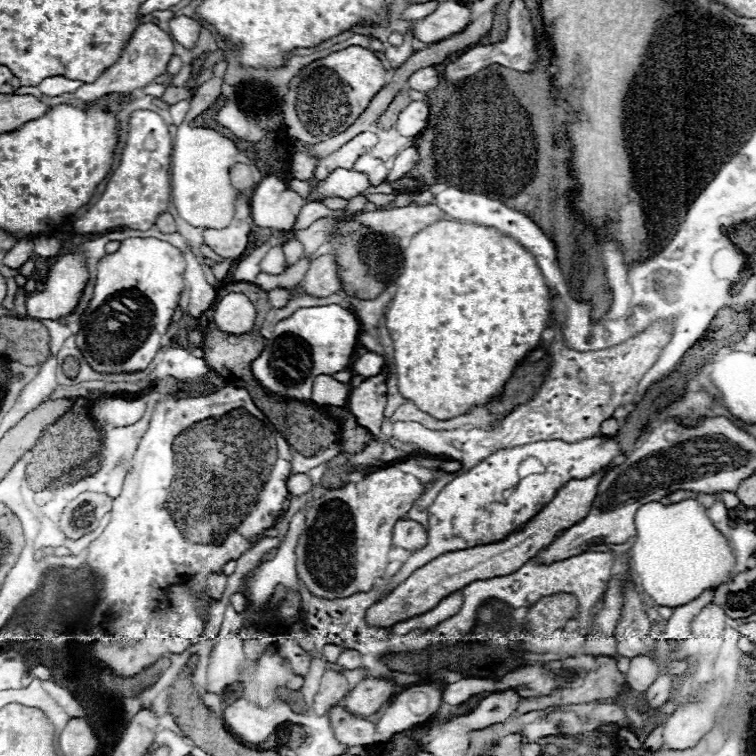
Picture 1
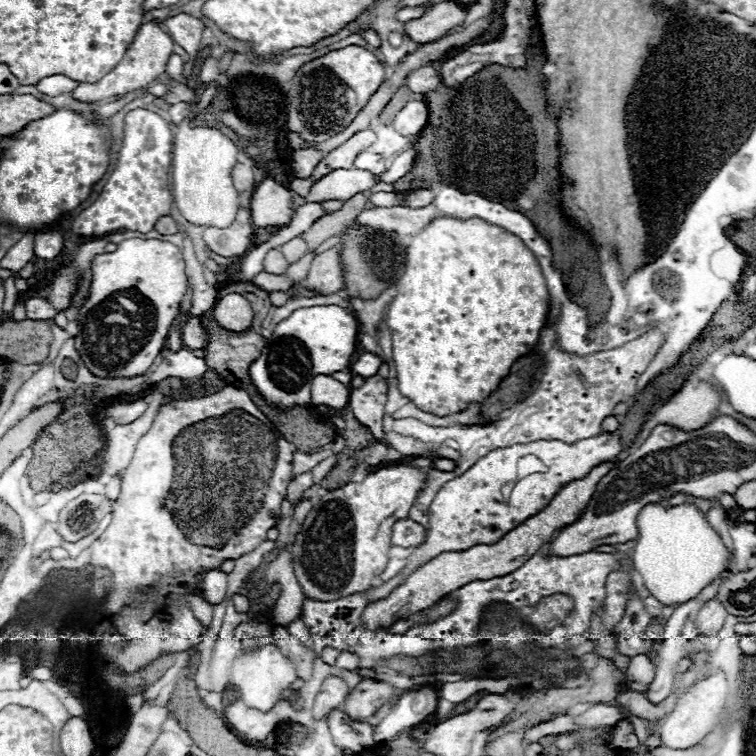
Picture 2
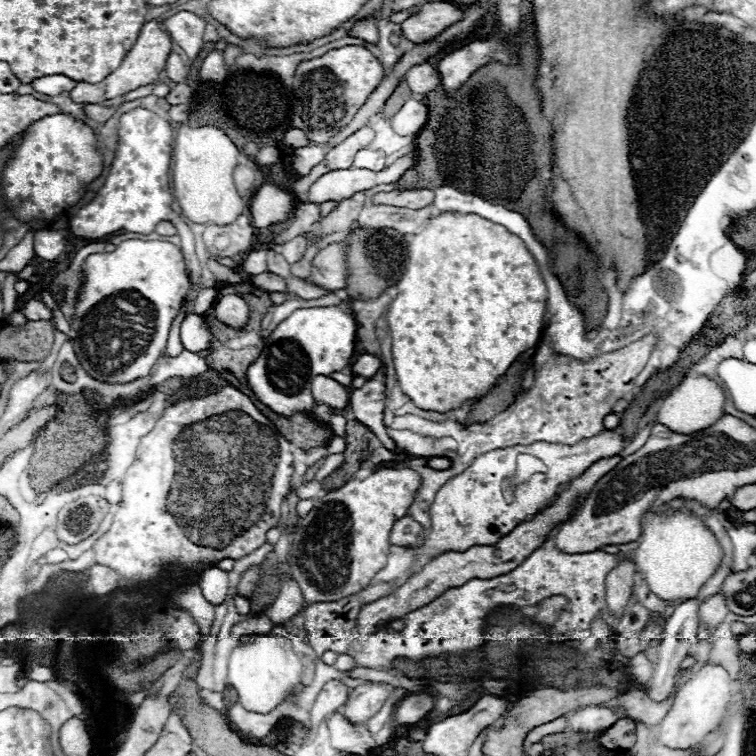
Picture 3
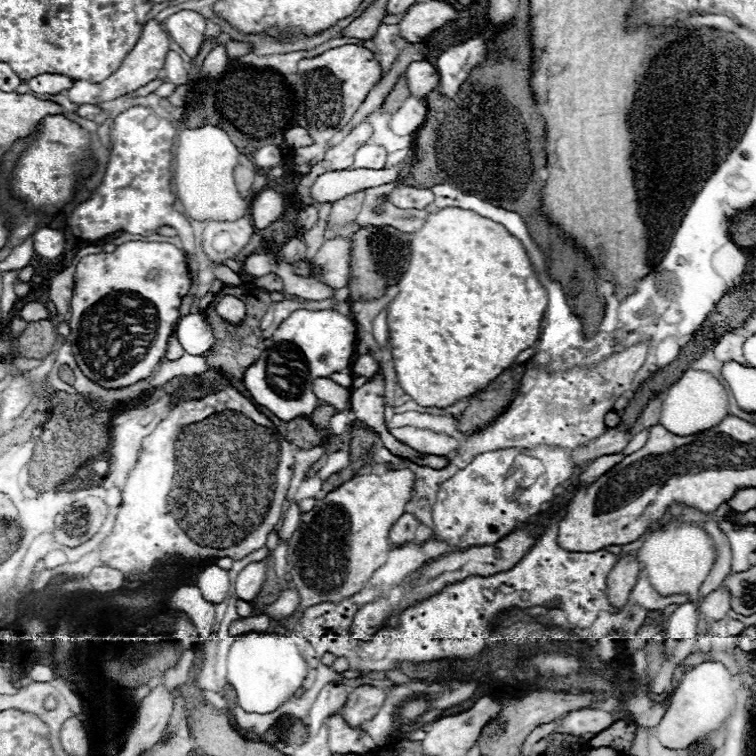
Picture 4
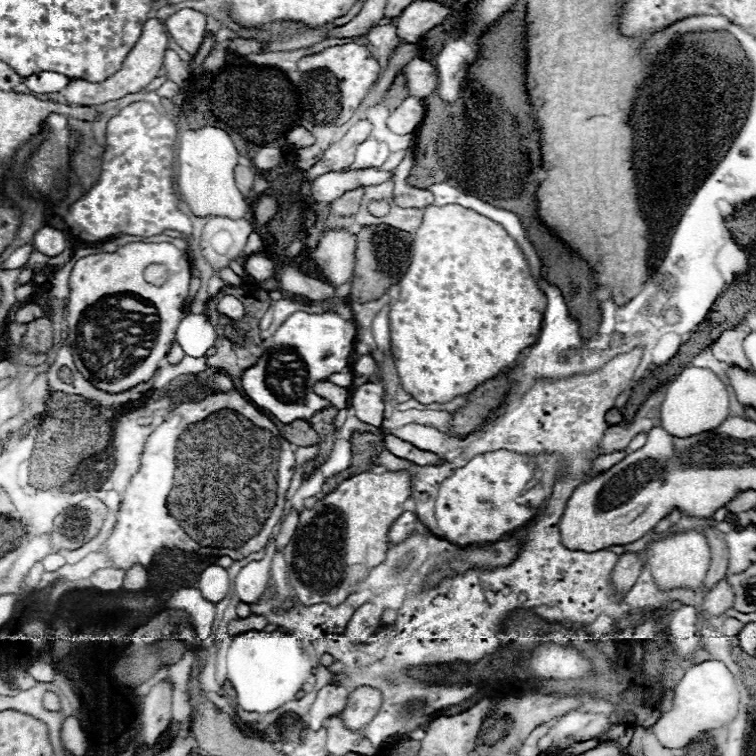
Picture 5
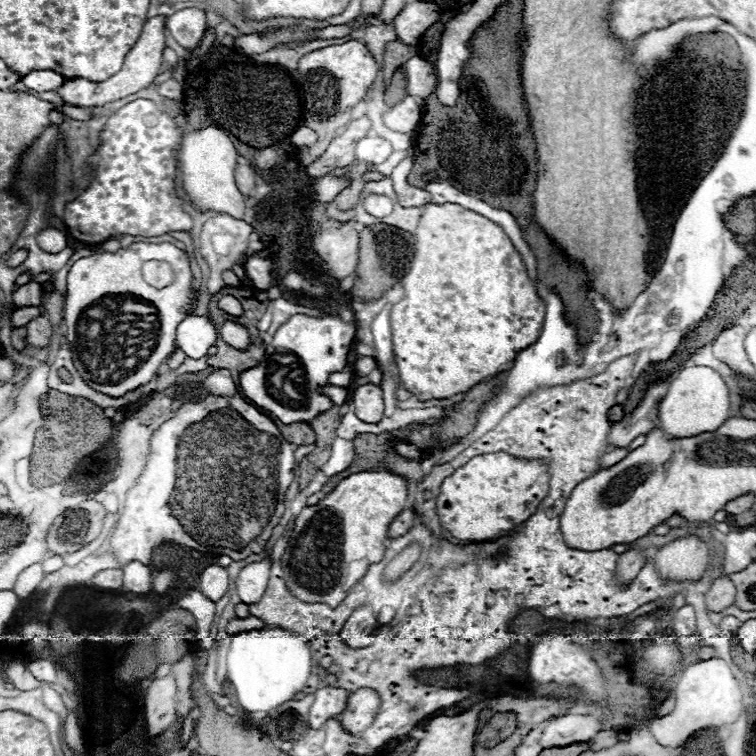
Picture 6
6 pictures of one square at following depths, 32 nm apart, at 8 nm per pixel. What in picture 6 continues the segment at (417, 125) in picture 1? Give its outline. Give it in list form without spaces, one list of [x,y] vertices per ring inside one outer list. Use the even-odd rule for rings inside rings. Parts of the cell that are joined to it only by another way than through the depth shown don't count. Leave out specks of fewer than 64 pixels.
[[[406,96],[400,104],[388,108],[382,118],[384,118],[384,124],[396,132],[414,132],[416,124],[420,122],[420,116],[422,116],[422,108],[420,104],[416,102],[416,98],[412,96]]]

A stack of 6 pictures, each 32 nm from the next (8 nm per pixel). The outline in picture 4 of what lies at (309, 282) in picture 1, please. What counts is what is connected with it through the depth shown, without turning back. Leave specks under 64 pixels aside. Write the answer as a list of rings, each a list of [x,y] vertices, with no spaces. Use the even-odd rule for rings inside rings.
[[[334,236],[328,238],[312,262],[320,268],[316,278],[328,286],[342,288],[350,280],[350,254],[352,254],[352,238],[350,236]]]

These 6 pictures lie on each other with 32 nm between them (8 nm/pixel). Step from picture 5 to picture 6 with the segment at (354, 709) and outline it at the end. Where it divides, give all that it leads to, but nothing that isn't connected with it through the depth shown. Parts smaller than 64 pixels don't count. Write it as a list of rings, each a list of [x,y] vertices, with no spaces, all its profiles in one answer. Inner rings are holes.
[[[360,688],[354,694],[348,696],[346,710],[342,712],[342,728],[346,732],[360,736],[374,720],[376,712],[380,708],[380,696],[370,688]]]

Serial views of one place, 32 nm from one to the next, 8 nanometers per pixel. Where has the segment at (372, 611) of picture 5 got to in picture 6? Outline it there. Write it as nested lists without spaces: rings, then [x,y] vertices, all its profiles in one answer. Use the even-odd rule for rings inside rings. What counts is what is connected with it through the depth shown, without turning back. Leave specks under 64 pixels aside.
[[[362,606],[352,612],[338,638],[350,648],[364,648],[370,644],[370,638],[376,630],[378,630],[376,612],[372,612],[368,606]]]

